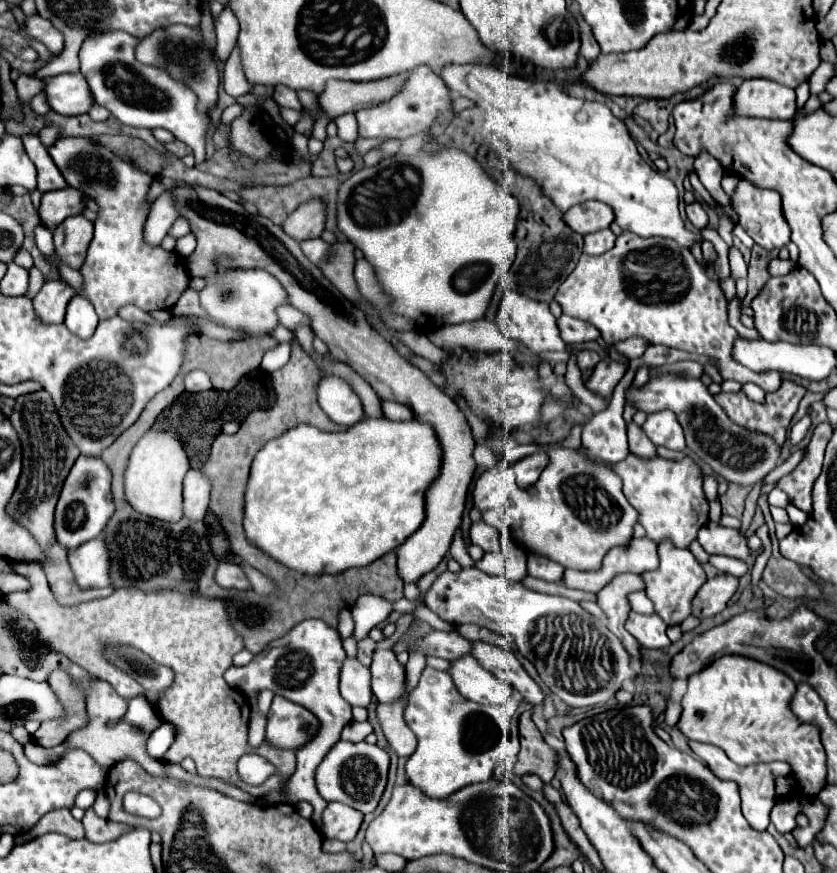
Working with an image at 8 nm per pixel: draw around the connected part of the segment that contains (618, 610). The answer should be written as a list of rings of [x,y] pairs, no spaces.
[[[624,573],[616,576],[608,588],[600,590],[598,594],[598,606],[606,612],[608,616],[608,630],[612,630],[628,650],[628,654],[636,660],[640,660],[640,644],[636,642],[634,636],[630,636],[624,630],[624,622],[628,618],[630,606],[628,606],[627,595],[645,589],[645,583],[638,575]]]

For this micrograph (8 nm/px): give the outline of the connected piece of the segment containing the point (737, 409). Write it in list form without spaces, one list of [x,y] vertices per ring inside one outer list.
[[[784,380],[780,390],[778,392],[772,392],[772,394],[766,394],[766,402],[764,404],[756,404],[752,400],[748,400],[744,396],[744,392],[736,392],[736,394],[726,394],[726,392],[720,392],[716,398],[716,402],[724,408],[724,412],[728,414],[728,418],[734,422],[734,424],[740,424],[742,428],[748,428],[752,432],[764,432],[768,436],[772,436],[776,440],[776,444],[784,444],[786,440],[786,432],[788,432],[788,426],[790,426],[790,420],[792,416],[796,414],[798,410],[798,402],[802,400],[802,396],[806,394],[806,390],[790,380]]]

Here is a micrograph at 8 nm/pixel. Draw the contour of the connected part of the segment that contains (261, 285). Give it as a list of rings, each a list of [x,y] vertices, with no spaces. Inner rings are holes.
[[[226,270],[206,276],[208,286],[200,292],[202,308],[222,326],[246,330],[248,336],[268,334],[278,326],[276,308],[286,304],[286,290],[264,270]]]

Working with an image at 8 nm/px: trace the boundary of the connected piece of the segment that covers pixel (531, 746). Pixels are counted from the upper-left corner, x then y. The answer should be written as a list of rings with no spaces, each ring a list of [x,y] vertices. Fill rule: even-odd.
[[[524,712],[520,716],[520,752],[518,762],[514,764],[514,774],[536,774],[542,782],[550,782],[558,768],[558,754],[552,750],[538,728],[532,722],[532,712]]]

